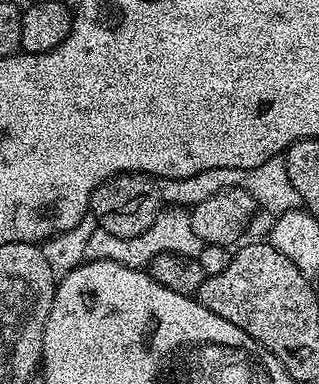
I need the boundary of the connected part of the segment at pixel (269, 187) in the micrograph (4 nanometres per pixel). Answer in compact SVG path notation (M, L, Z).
M276 157L265 161L260 167L254 167L251 171L238 171L232 167L225 169L209 169L197 173L193 177L184 179L159 179L159 198L164 204L190 209L201 201L209 201L217 193L221 193L230 187L243 187L255 198L256 204L267 211L272 211L272 216L284 215L286 211L294 211L300 206L301 200L297 189L293 189L293 181L289 181L287 164L282 158Z

